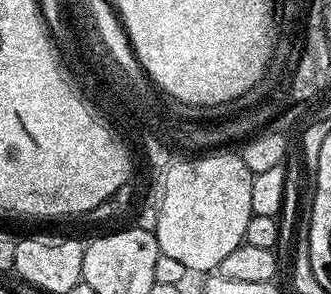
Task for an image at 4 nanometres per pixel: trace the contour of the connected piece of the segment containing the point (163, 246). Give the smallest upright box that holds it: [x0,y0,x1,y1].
[156,153,254,272]

